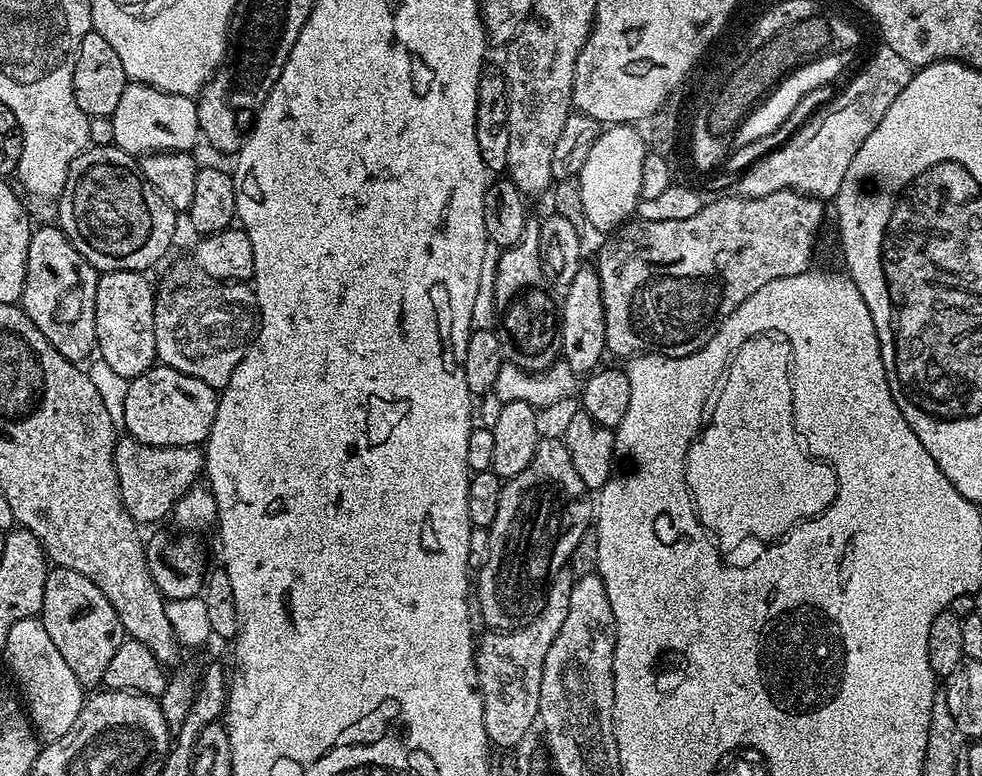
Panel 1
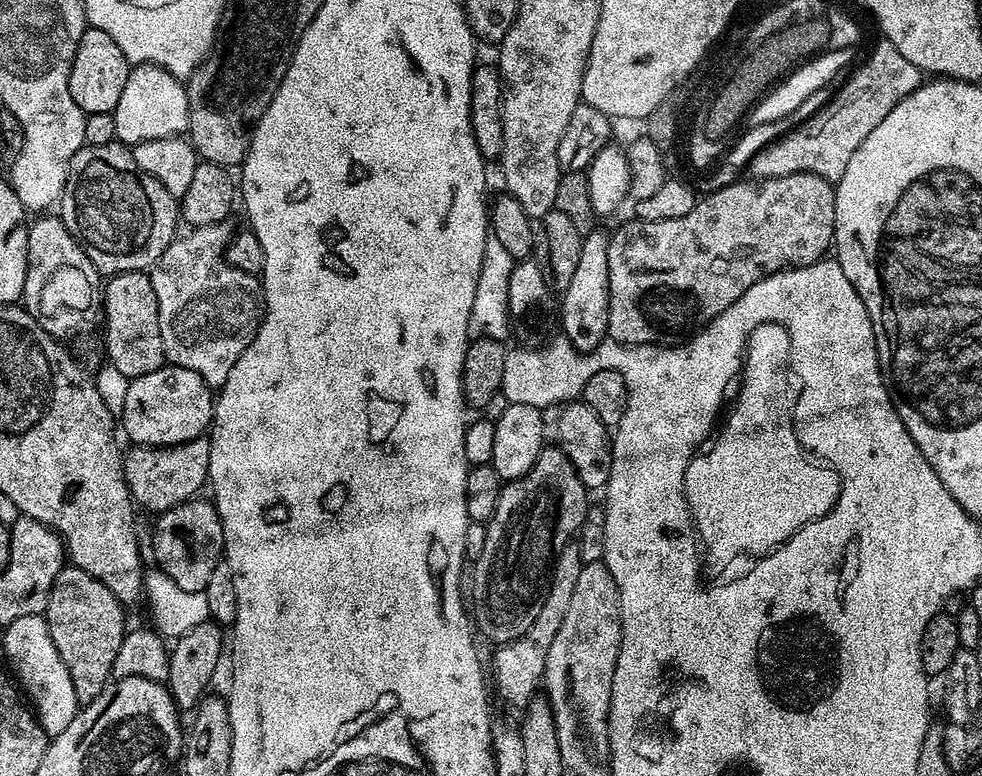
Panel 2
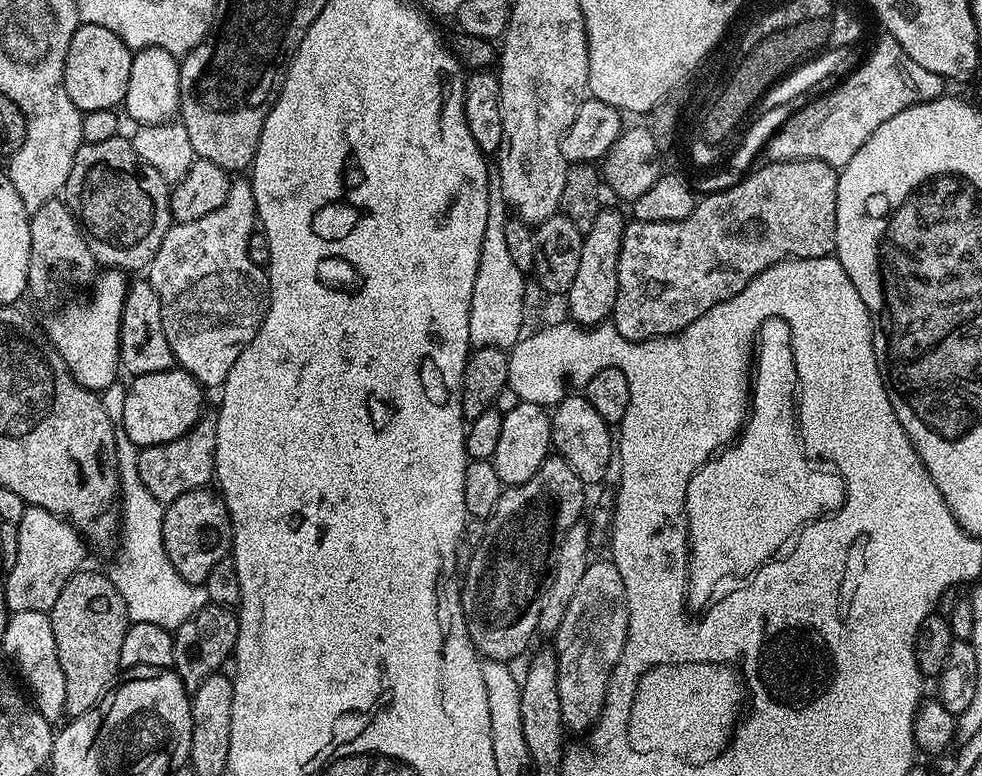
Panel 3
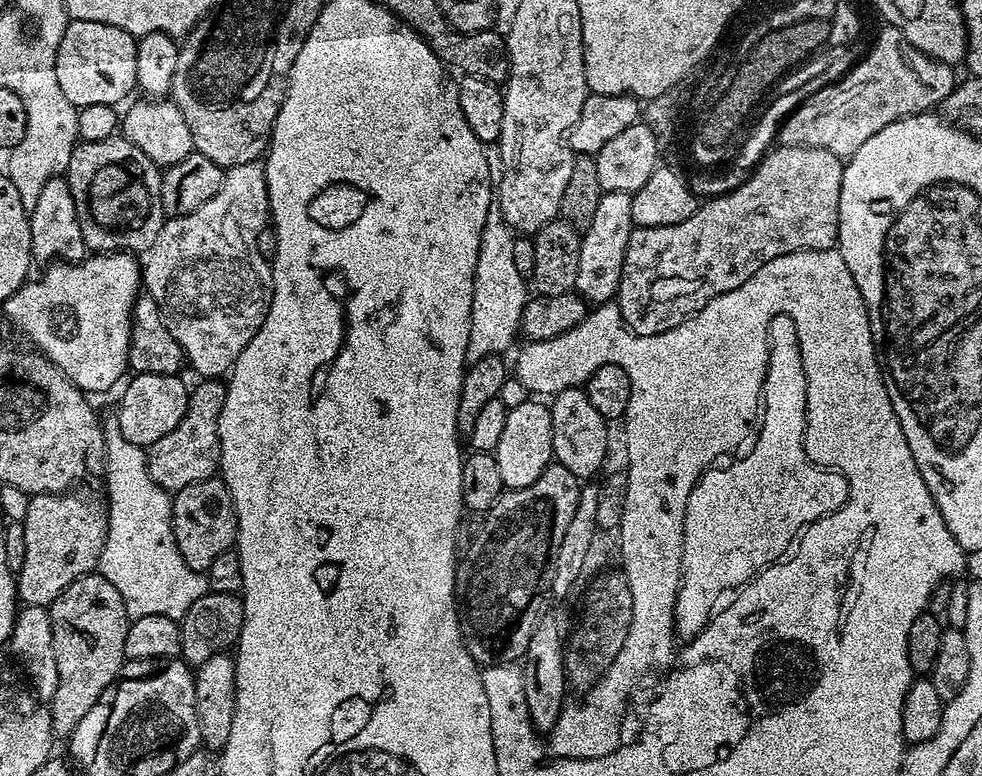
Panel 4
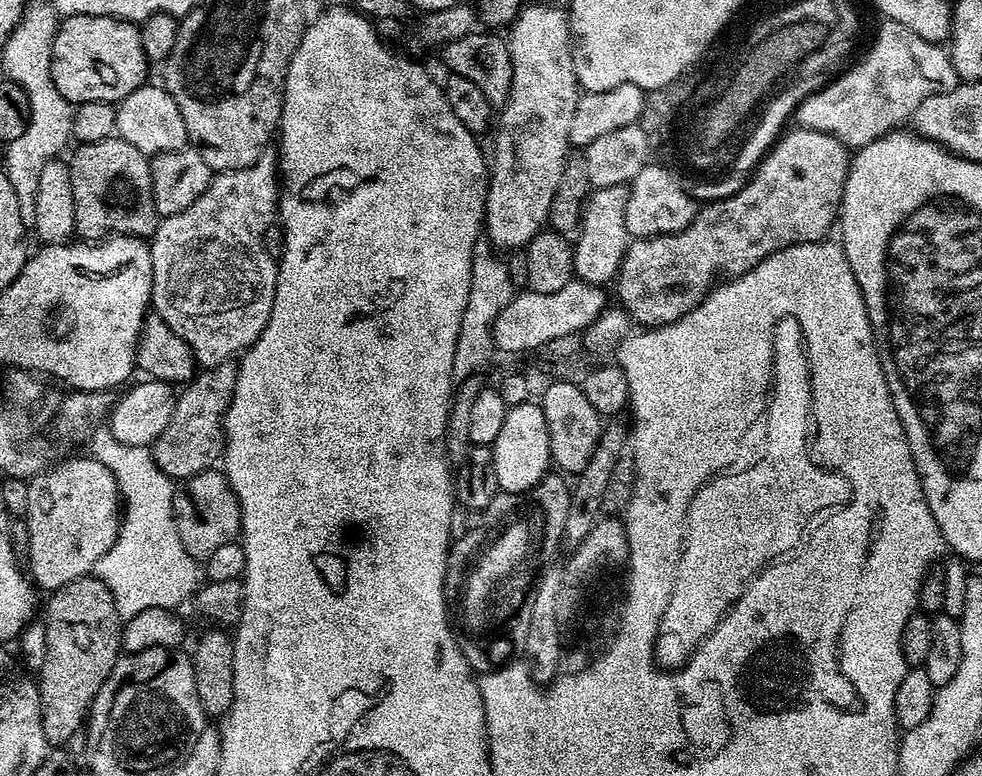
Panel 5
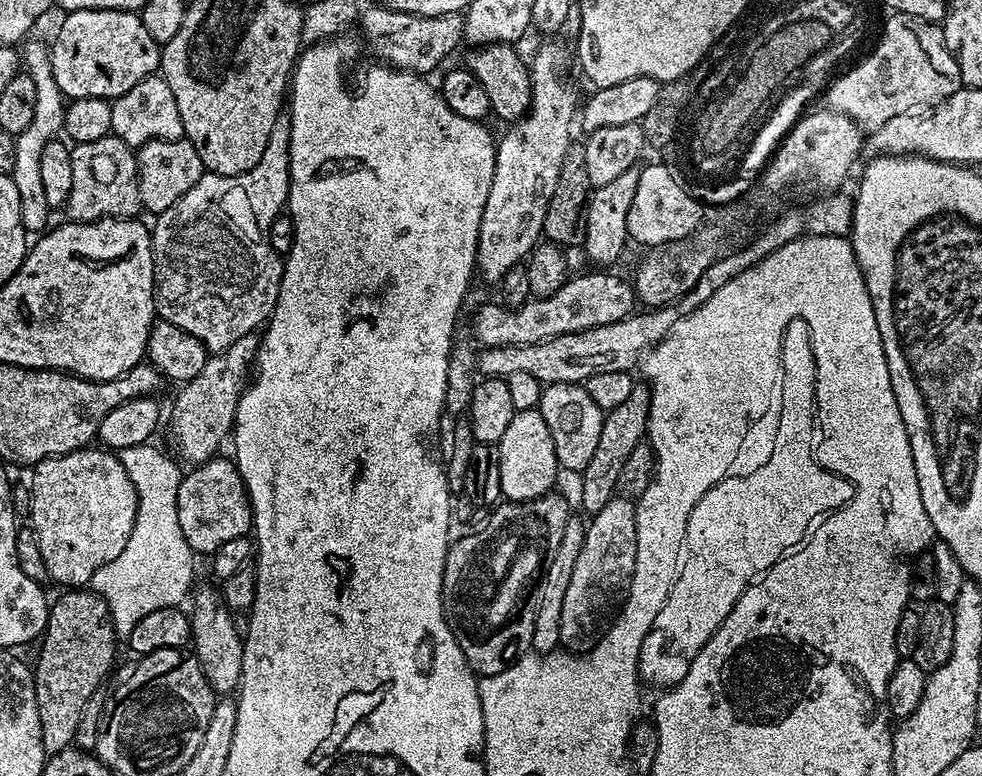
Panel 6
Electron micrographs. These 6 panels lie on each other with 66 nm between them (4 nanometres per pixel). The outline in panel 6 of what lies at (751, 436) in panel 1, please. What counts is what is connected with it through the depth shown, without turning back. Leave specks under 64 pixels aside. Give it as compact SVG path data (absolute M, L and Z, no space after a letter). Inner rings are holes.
M791 320L782 334L779 380L787 383L786 399L783 420L780 423L779 443L776 443L775 457L771 464L750 476L748 480L729 480L715 491L702 494L702 498L698 498L698 506L690 510L684 545L679 548L680 573L677 576L675 573L662 603L657 607L656 617L642 642L642 650L636 660L638 676L643 683L645 680L648 684L657 684L660 690L667 690L682 682L702 646L706 646L718 626L722 626L722 622L749 584L774 567L783 556L799 548L817 518L837 512L852 501L854 489L851 480L839 476L837 472L833 476L824 476L824 472L820 472L820 468L812 464L814 425L817 423L816 359L812 349L812 335L806 322Z

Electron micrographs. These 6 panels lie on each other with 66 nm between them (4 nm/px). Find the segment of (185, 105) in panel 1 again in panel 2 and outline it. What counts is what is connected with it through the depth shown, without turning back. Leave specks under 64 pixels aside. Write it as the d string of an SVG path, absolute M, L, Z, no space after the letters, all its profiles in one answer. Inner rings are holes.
M138 64L129 71L126 87L122 89L122 98L112 113L116 123L116 140L125 146L150 142L154 138L170 138L187 133L188 130L188 90L176 76L157 64Z

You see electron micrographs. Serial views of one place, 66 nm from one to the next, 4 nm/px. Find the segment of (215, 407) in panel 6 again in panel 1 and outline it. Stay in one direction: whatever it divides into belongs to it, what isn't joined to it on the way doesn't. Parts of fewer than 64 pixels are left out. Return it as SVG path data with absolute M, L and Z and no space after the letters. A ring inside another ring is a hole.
M131 438L117 439L114 466L122 502L141 526L156 524L163 516L171 517L182 494L197 487L196 479L205 475L204 453L199 447L160 448Z

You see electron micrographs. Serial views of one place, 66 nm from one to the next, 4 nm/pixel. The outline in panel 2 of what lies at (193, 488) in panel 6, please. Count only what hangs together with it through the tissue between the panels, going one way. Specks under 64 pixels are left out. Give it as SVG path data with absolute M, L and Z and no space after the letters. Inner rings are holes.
M193 498L185 504L174 506L170 510L159 513L155 517L156 529L152 532L152 556L156 559L155 567L165 572L181 590L202 592L206 582L210 582L210 574L214 574L214 566L222 562L224 554L224 531L218 518L218 510L211 499Z

